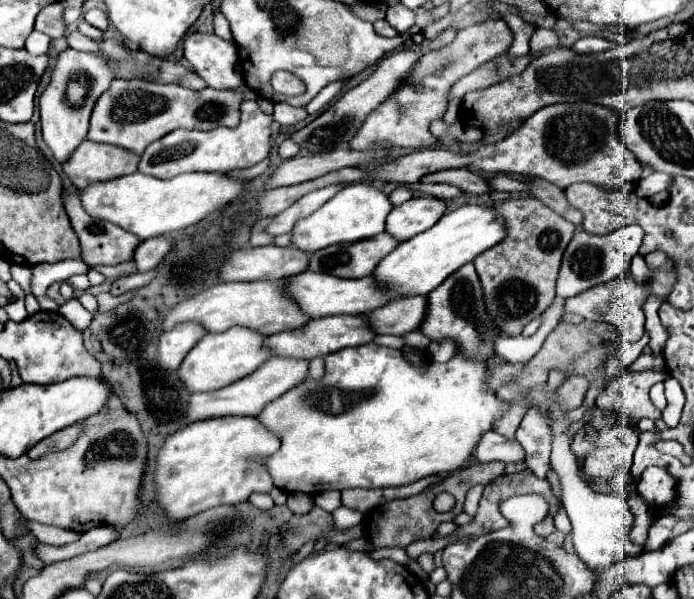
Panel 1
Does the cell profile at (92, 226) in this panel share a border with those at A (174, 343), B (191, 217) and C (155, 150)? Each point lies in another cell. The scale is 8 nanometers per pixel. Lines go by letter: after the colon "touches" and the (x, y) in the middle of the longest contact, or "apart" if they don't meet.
A: apart
B: touches (106, 220)
C: apart

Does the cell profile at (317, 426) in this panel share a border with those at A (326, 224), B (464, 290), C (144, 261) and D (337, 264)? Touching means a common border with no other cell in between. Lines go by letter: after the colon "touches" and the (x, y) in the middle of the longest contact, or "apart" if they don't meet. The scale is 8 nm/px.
A: apart
B: touches (475, 360)
C: apart
D: apart

